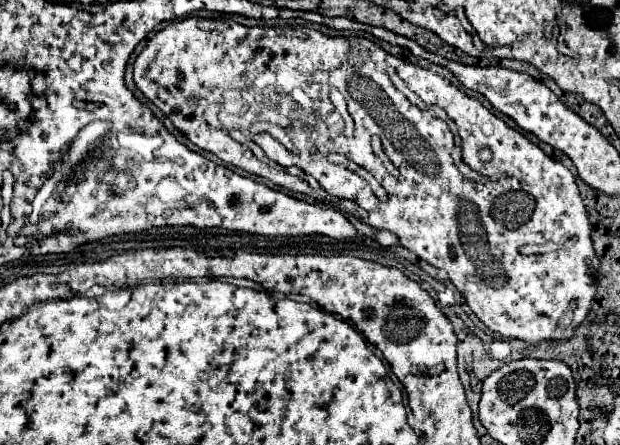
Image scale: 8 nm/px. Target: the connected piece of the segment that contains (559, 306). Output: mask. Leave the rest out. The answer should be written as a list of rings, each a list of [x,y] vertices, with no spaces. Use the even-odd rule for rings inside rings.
[[[188,17],[171,22],[166,28],[158,31],[158,33],[148,41],[148,45],[144,47],[144,51],[142,51],[142,53],[136,57],[136,61],[134,61],[134,81],[136,81],[136,87],[138,87],[138,89],[174,123],[174,127],[178,127],[194,145],[198,145],[200,149],[206,149],[206,151],[214,153],[216,157],[220,157],[222,161],[226,161],[226,163],[230,163],[230,165],[236,163],[240,169],[244,169],[244,171],[248,171],[248,173],[252,173],[252,175],[264,177],[264,179],[272,181],[274,185],[280,185],[280,187],[286,187],[286,189],[290,189],[290,191],[304,193],[304,195],[312,195],[312,193],[314,193],[314,191],[312,191],[313,188],[318,193],[318,198],[321,202],[327,204],[337,202],[336,198],[328,195],[322,189],[317,180],[316,187],[310,187],[304,179],[292,177],[292,175],[288,175],[286,171],[276,171],[276,169],[264,165],[262,161],[258,161],[258,159],[254,157],[254,153],[252,153],[246,145],[242,145],[242,143],[238,143],[238,141],[234,141],[234,139],[230,137],[227,133],[229,129],[236,129],[242,132],[242,127],[244,127],[244,129],[247,129],[247,135],[254,141],[254,138],[251,137],[258,133],[250,133],[250,127],[252,127],[254,123],[258,123],[258,121],[270,121],[270,123],[280,125],[282,129],[286,129],[286,135],[288,135],[290,141],[292,141],[292,149],[288,149],[288,151],[292,151],[292,153],[296,153],[296,155],[302,155],[302,157],[306,157],[308,161],[318,161],[326,158],[331,163],[334,163],[334,165],[344,165],[347,169],[350,169],[352,173],[360,175],[360,177],[370,185],[372,193],[378,197],[378,201],[382,203],[382,207],[380,207],[378,211],[368,213],[368,211],[362,209],[356,201],[342,199],[350,202],[350,209],[347,207],[339,208],[338,210],[341,212],[351,211],[351,214],[355,215],[363,223],[369,224],[377,229],[388,229],[388,231],[392,231],[394,235],[398,235],[402,247],[410,249],[412,253],[416,253],[420,259],[428,261],[430,265],[434,265],[434,267],[438,267],[438,269],[444,269],[444,271],[448,273],[450,281],[456,285],[456,289],[464,295],[468,307],[476,313],[476,317],[478,317],[484,325],[488,325],[492,331],[500,333],[504,339],[516,337],[516,339],[524,339],[524,341],[530,343],[530,345],[536,345],[536,343],[542,341],[542,339],[569,339],[570,335],[574,334],[574,327],[580,325],[580,323],[584,321],[584,317],[588,315],[590,305],[592,305],[592,299],[594,299],[594,295],[596,295],[597,291],[600,261],[593,248],[591,239],[592,226],[590,225],[588,215],[586,215],[586,209],[584,209],[584,203],[582,203],[582,197],[580,197],[580,193],[578,193],[578,187],[576,187],[576,181],[574,181],[572,173],[570,173],[562,163],[560,163],[560,171],[558,171],[558,163],[552,163],[552,159],[550,159],[538,145],[534,145],[532,141],[528,141],[528,139],[526,139],[522,133],[518,133],[516,129],[508,127],[500,117],[492,115],[478,99],[472,99],[472,97],[464,95],[456,85],[452,85],[450,81],[442,79],[440,75],[432,73],[430,69],[422,69],[420,65],[414,65],[414,63],[408,63],[408,61],[404,61],[404,59],[392,57],[392,55],[386,53],[382,47],[378,47],[374,41],[370,41],[370,39],[366,39],[366,37],[358,37],[358,35],[352,35],[352,37],[330,37],[330,35],[322,35],[320,31],[314,31],[314,29],[302,27],[302,25],[296,25],[296,27],[290,27],[290,25],[278,25],[278,27],[244,27],[244,25],[238,25],[238,23],[223,21],[221,19]],[[272,49],[276,49],[276,57],[274,57],[274,59],[270,59],[270,51],[272,51]],[[294,91],[300,91],[300,93],[302,93],[298,101],[294,99]],[[260,99],[266,99],[266,107],[262,107],[262,105],[258,107],[258,121],[256,121],[256,115],[244,115],[244,103],[248,103],[248,107],[256,107],[256,103],[260,103]],[[218,113],[228,113],[228,115],[232,115],[232,127],[222,125],[222,121],[218,119]]]

